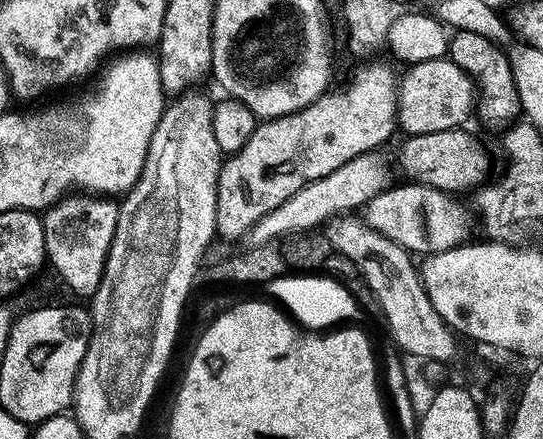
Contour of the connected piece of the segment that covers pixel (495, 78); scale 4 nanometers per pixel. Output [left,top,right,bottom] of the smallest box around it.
[448,31,520,128]

